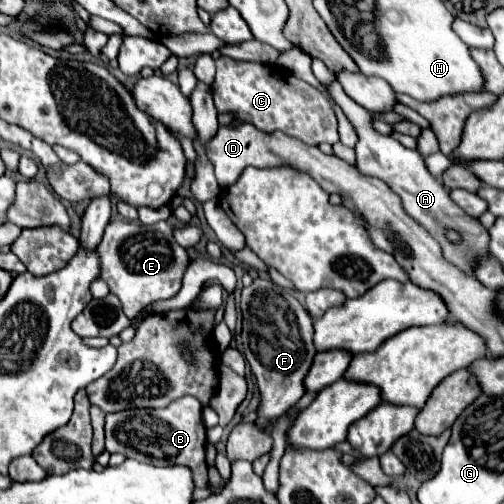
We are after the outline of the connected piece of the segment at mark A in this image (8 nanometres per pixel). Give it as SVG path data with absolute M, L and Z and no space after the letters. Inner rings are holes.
M338 80L324 84L324 88L332 96L334 104L338 104L342 108L342 112L354 126L354 132L358 134L358 144L354 148L358 170L362 174L384 180L390 186L390 190L394 190L402 198L404 210L418 224L426 226L426 230L430 230L430 234L434 234L438 238L438 242L442 244L442 250L446 254L446 260L454 262L458 268L462 268L464 272L470 274L470 262L474 262L474 258L478 258L478 254L488 254L490 236L486 234L486 228L476 218L466 218L466 214L462 214L462 210L458 210L458 206L454 206L452 198L448 196L448 190L442 186L440 180L436 180L428 172L422 156L416 150L408 150L392 136L384 136L384 134L376 132L372 126L372 122L374 122L372 114L368 110L362 110L362 106L358 106L352 98L348 98ZM446 228L458 230L462 234L462 246L450 246L450 242L446 242L446 236L444 236Z

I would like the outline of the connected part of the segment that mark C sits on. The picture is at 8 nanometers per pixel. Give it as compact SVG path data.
M220 56L216 60L212 96L218 112L230 112L234 116L232 126L250 122L266 134L284 132L286 136L300 138L308 146L338 142L338 122L328 98L318 88L310 86L290 72L286 74L286 70L278 68L276 64L240 62Z

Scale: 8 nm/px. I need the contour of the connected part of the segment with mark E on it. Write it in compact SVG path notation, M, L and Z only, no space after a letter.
M110 220L104 238L98 244L98 254L102 262L100 278L106 280L110 292L118 296L128 318L134 318L142 308L156 300L176 296L190 264L186 250L174 240L174 226L168 222L142 226L126 220Z

